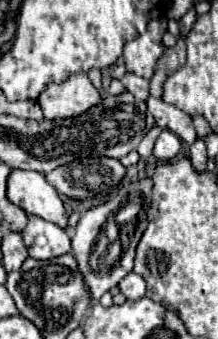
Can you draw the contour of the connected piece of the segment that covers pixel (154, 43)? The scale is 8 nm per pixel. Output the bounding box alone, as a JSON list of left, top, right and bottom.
[124,18,166,78]

